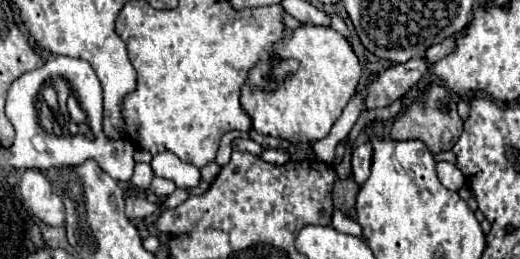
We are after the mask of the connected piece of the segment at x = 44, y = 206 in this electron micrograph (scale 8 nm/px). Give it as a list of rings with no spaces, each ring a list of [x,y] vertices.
[[[25,170],[19,182],[25,206],[45,224],[63,226],[65,208],[61,198],[53,192],[49,180],[39,170]]]

